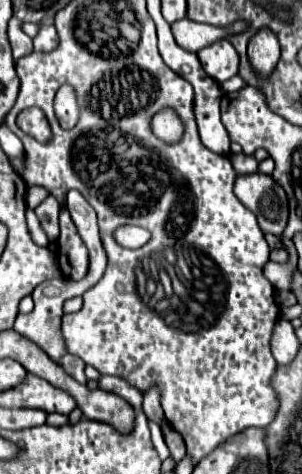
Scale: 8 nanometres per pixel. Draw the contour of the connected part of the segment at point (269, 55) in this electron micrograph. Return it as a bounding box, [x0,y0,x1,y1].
[248,27,280,75]

